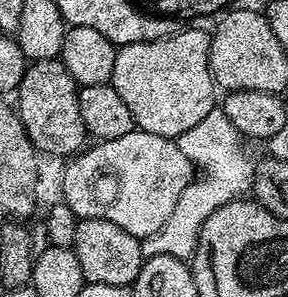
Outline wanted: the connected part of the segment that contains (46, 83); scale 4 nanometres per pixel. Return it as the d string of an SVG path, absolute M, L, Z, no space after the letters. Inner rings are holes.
M40 59L27 65L16 93L16 111L37 151L68 158L85 147L88 133L80 118L78 90L61 59Z

